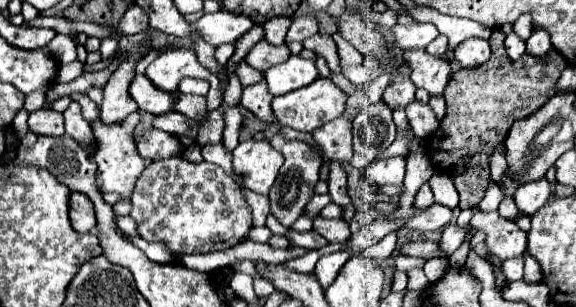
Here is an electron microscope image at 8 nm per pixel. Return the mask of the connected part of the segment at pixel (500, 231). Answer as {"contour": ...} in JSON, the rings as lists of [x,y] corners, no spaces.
{"contour":[[[473,207],[473,217],[469,221],[471,229],[485,233],[485,247],[489,255],[505,261],[521,257],[527,249],[527,233],[517,227],[517,223],[503,219],[499,211],[479,211]]]}

